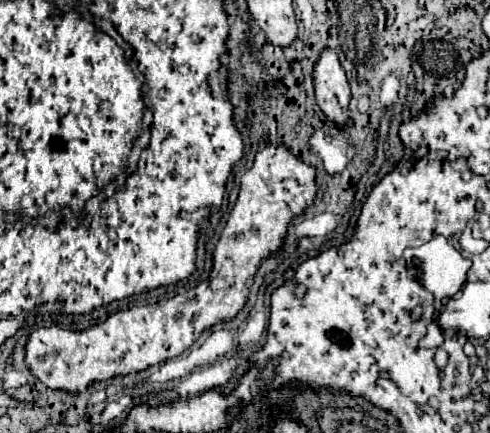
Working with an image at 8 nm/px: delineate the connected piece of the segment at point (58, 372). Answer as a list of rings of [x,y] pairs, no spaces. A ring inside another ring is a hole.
[[[260,142],[252,168],[242,176],[230,220],[214,246],[214,268],[202,284],[166,302],[158,302],[158,306],[134,306],[116,312],[106,322],[80,332],[60,326],[36,328],[26,342],[26,368],[48,388],[78,392],[94,380],[146,370],[152,364],[182,354],[202,330],[220,320],[230,320],[242,310],[248,296],[248,278],[252,282],[260,260],[282,244],[290,220],[300,216],[314,202],[314,196],[316,168],[298,160],[284,144]]]

